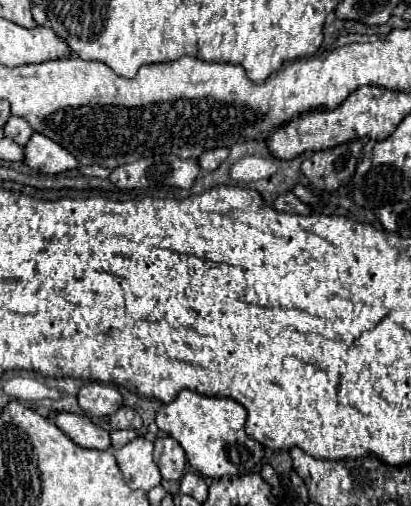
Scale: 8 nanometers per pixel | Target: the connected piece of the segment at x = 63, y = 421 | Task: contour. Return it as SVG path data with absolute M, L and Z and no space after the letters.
M57 412L55 424L81 448L95 448L95 450L109 450L111 436L107 430L95 426L87 416L79 414L65 414Z

